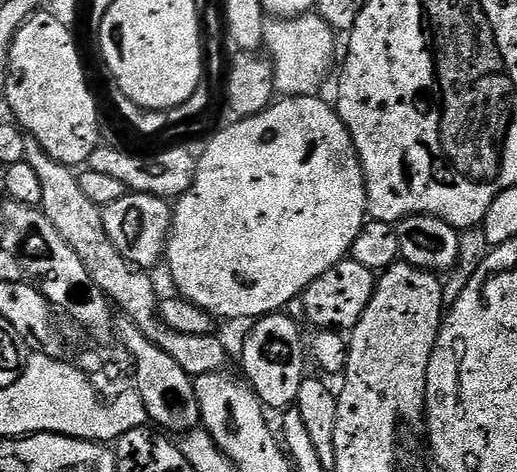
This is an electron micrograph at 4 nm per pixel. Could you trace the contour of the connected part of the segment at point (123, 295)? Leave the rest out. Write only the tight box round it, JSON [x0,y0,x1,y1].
[23,136,228,379]

